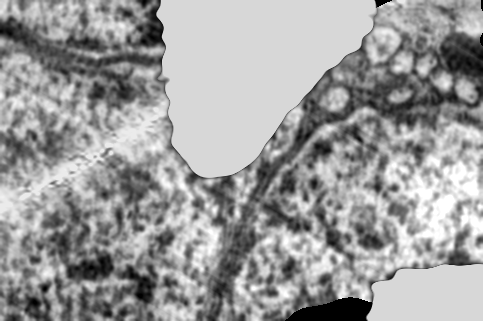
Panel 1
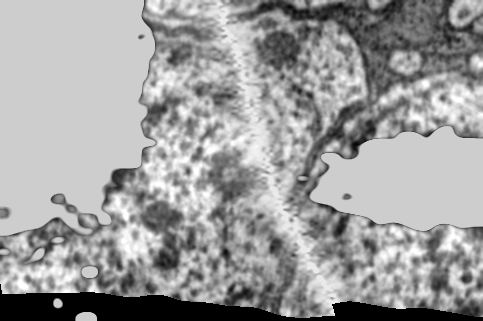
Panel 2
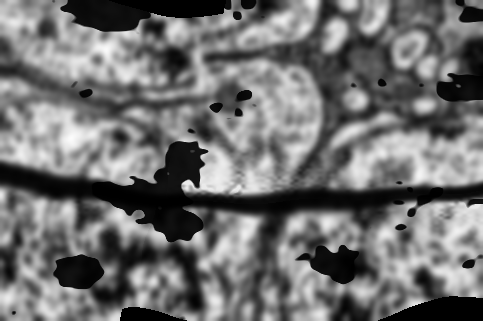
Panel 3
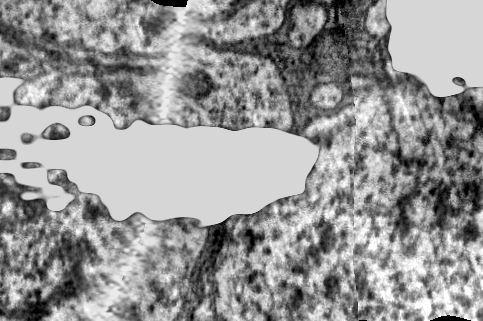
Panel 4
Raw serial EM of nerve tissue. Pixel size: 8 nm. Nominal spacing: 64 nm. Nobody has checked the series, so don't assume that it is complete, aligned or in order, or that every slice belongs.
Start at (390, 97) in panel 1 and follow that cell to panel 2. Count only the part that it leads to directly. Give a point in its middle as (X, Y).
(482, 62)

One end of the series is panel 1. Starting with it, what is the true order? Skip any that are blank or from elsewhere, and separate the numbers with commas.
1, 3, 4, 2

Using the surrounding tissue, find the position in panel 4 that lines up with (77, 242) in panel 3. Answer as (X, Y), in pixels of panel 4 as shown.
(31, 238)

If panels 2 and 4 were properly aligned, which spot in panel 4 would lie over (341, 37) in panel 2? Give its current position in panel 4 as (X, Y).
(262, 70)

